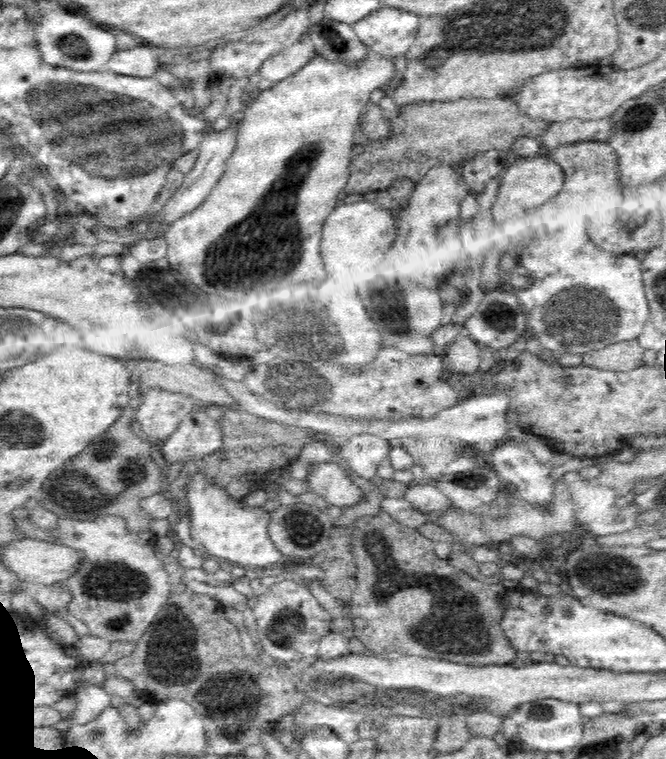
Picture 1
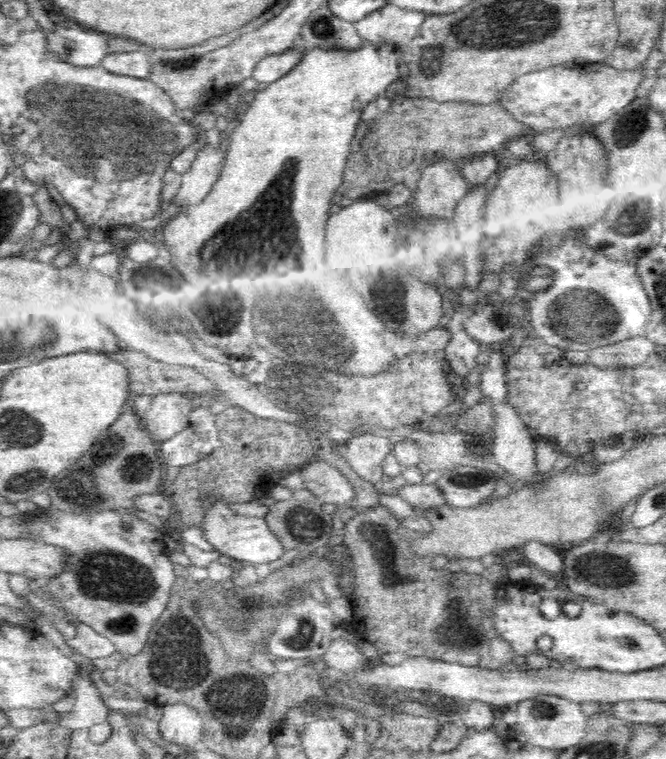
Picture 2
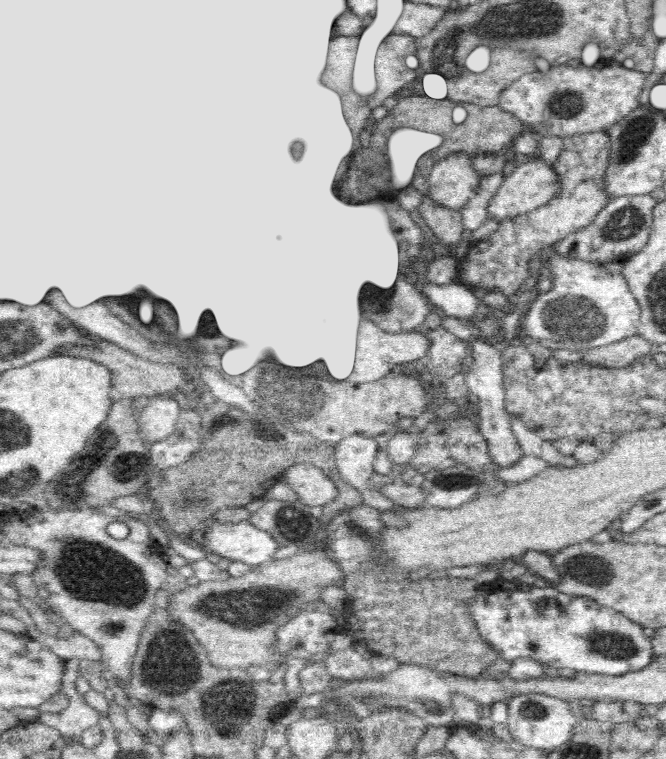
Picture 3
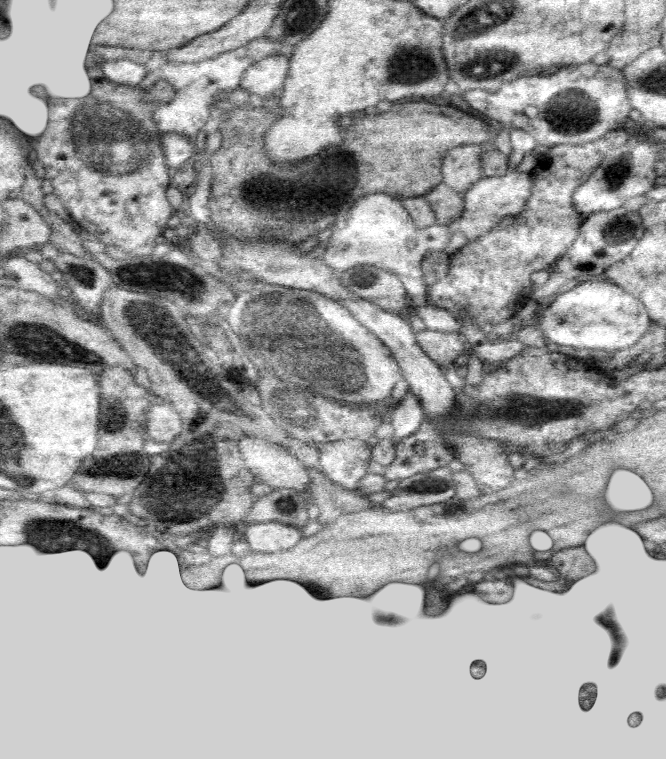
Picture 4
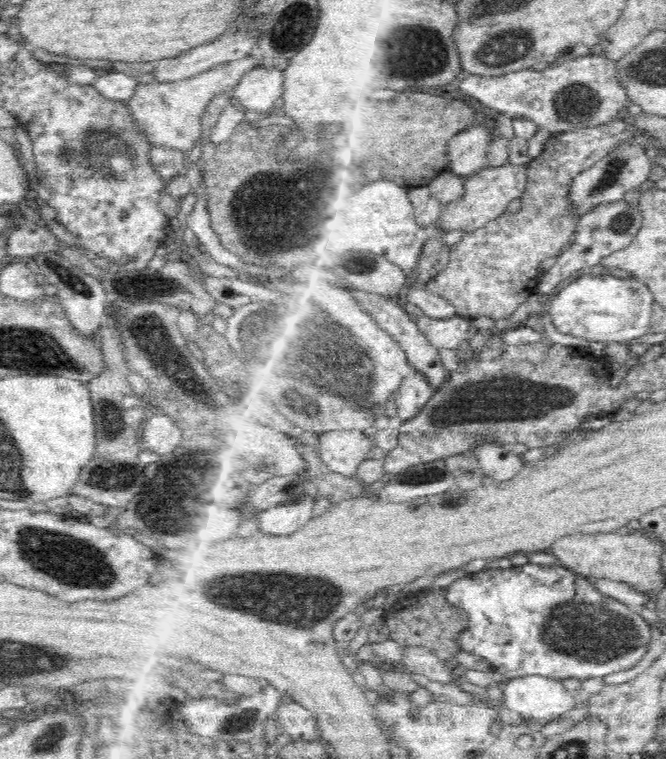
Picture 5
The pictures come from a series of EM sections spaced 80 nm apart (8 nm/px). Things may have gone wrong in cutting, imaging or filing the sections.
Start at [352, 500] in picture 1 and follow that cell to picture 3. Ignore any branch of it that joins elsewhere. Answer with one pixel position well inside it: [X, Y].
[313, 486]

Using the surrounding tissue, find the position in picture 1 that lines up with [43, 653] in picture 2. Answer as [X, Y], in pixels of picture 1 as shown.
[41, 654]

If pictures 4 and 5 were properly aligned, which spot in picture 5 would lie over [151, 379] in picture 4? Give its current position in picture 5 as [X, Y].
[148, 390]

